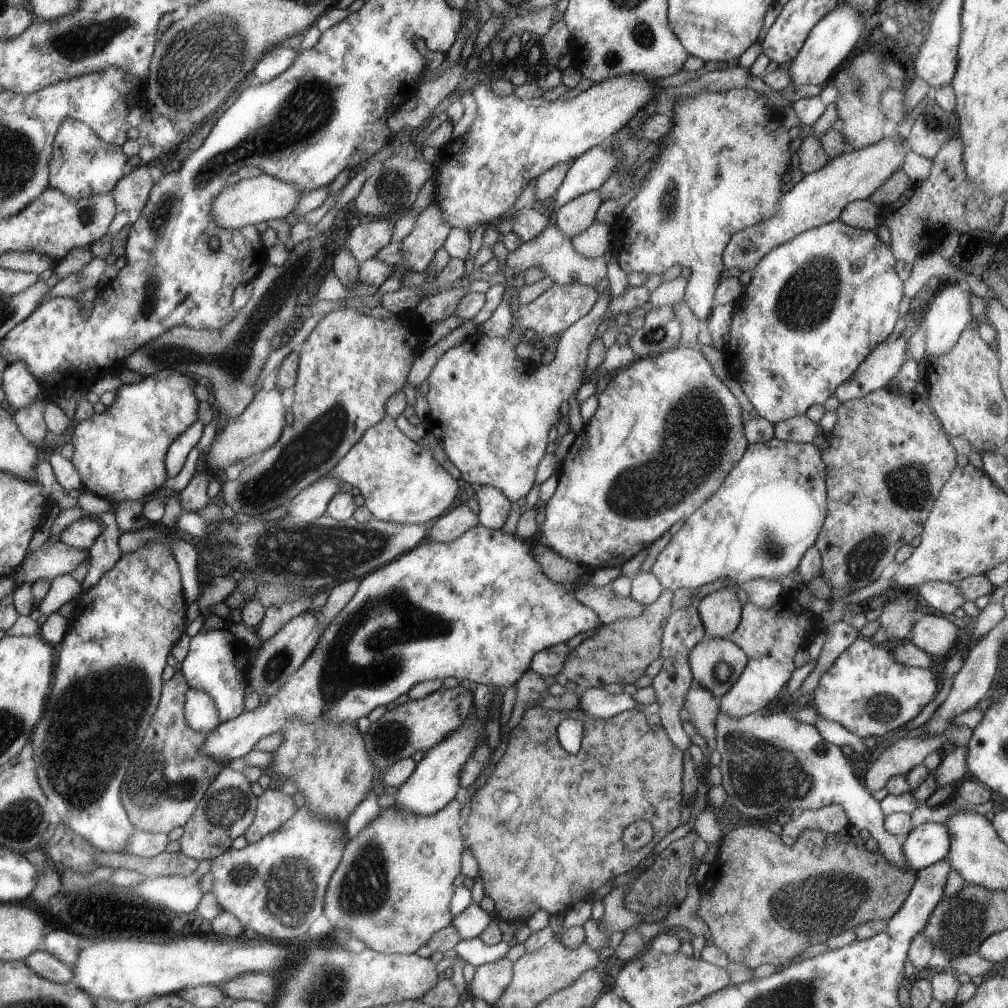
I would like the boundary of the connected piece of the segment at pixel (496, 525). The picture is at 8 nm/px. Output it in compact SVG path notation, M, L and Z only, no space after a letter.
M475 487L478 499L479 524L492 530L502 529L510 512L511 502L497 488Z

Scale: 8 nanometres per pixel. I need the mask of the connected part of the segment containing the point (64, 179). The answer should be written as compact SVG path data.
M64 119L55 136L54 156L50 162L50 186L74 198L80 198L80 194L111 193L124 176L128 159L123 147L104 142L87 124L76 119Z

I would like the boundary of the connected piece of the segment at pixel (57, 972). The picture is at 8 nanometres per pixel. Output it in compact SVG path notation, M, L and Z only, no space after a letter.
M44 950L35 951L25 961L33 971L36 971L36 974L43 976L50 982L64 984L74 981L73 968L49 952Z

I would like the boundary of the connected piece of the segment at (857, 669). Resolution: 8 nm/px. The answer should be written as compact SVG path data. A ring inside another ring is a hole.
M859 636L834 662L823 672L816 688L811 692L810 701L818 715L837 722L860 738L873 736L878 739L890 730L898 730L920 714L920 710L936 696L938 682L930 669L910 667L899 663L891 650L891 644L877 644L872 638Z

